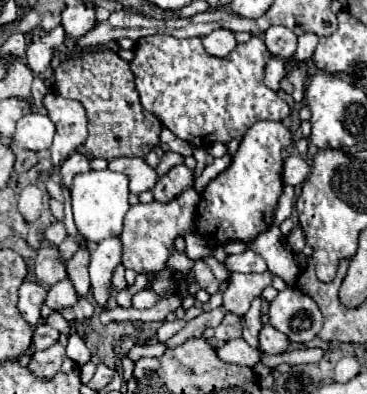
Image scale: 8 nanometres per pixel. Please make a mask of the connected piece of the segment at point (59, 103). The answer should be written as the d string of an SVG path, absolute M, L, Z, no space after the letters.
M51 91L43 99L43 107L47 109L49 119L57 125L57 133L49 153L53 149L53 165L59 167L67 155L79 149L87 139L87 115L79 101L59 97L57 91Z

